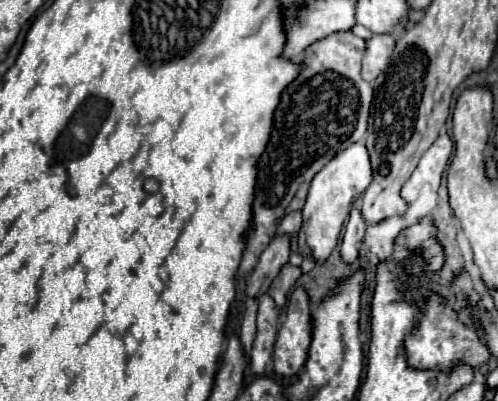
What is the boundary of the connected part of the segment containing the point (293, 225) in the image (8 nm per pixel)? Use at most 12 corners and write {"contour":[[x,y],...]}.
{"contour":[[292,211],[280,221],[278,233],[296,237],[302,211]]}

